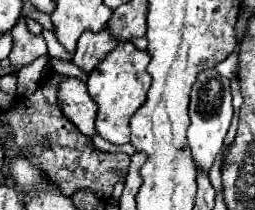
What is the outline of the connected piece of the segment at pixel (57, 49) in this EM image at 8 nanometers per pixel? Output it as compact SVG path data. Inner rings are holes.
M45 30L45 32L43 32L43 38L45 38L47 46L49 46L49 56L51 56L51 58L57 58L57 60L63 60L63 62L71 62L71 60L73 60L73 52L67 52L67 50L59 44L59 40L55 38L53 32Z

